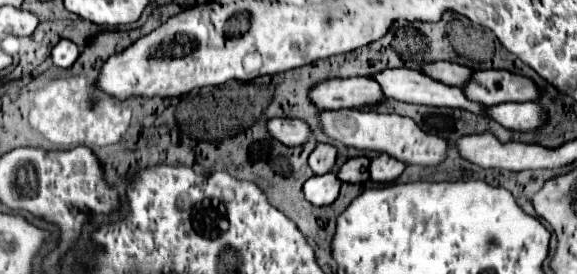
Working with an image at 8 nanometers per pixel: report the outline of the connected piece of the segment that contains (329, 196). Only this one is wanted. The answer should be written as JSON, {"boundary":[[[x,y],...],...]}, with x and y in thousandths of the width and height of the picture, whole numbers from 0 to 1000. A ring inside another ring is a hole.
{"boundary":[[[567,628],[560,642],[539,642],[529,664],[525,701],[529,701],[529,723],[539,745],[546,745],[546,752],[570,752],[588,715],[588,679],[591,679],[591,664],[588,664],[584,635]]]}

